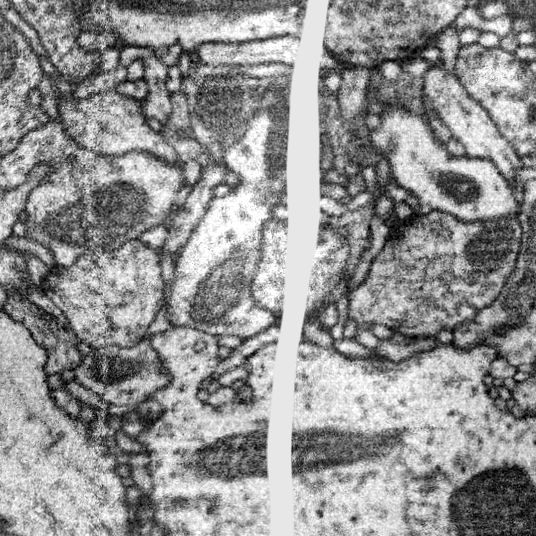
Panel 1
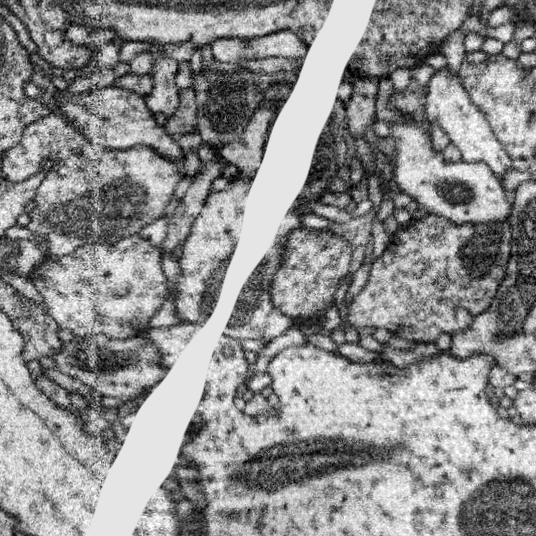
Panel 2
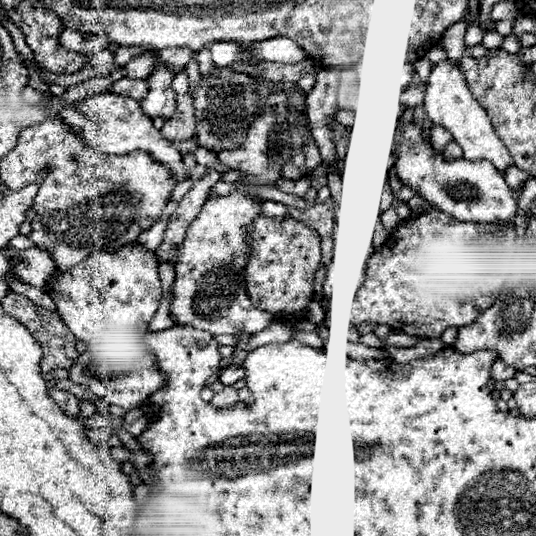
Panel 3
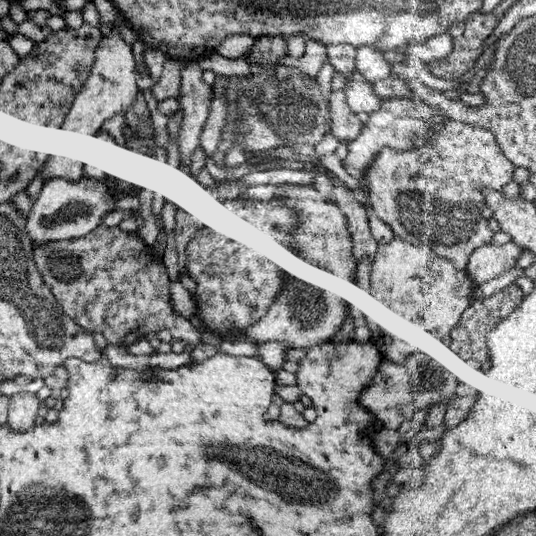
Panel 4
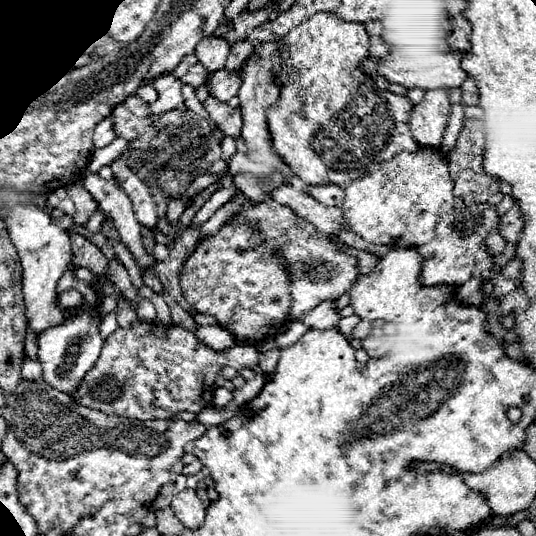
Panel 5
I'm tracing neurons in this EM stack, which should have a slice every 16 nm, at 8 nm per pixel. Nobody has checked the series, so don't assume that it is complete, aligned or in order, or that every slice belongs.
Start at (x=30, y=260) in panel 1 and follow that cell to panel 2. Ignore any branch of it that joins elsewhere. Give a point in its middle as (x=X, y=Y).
(x=30, y=256)

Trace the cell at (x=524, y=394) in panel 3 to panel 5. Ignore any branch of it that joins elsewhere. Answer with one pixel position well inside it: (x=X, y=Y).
(x=186, y=507)

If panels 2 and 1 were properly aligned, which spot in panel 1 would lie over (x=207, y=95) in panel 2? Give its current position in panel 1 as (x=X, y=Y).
(x=198, y=99)

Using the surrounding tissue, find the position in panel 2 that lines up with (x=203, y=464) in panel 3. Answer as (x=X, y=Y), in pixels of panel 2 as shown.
(x=244, y=478)

